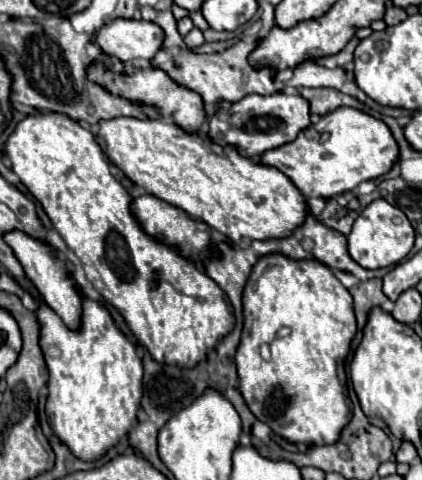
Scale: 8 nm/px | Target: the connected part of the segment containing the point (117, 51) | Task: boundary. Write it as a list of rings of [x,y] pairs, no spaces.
[[[113,19],[95,31],[95,43],[119,59],[151,59],[163,43],[163,29],[149,21]]]

